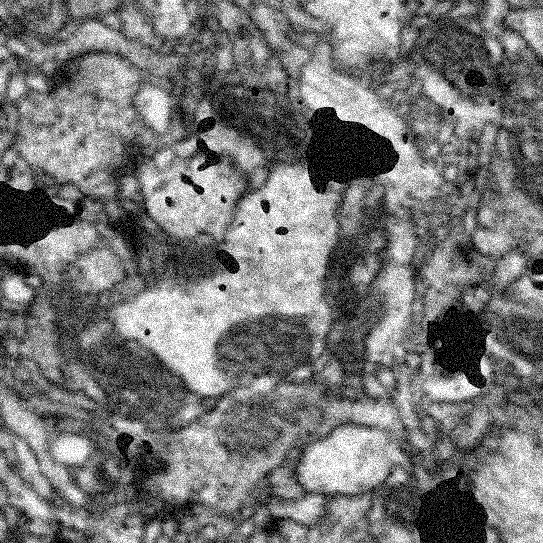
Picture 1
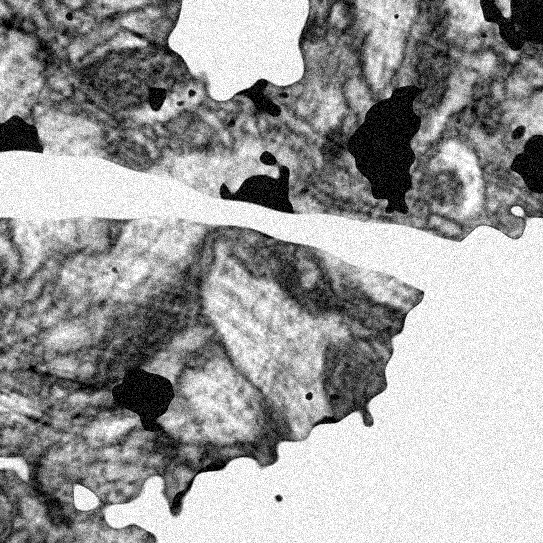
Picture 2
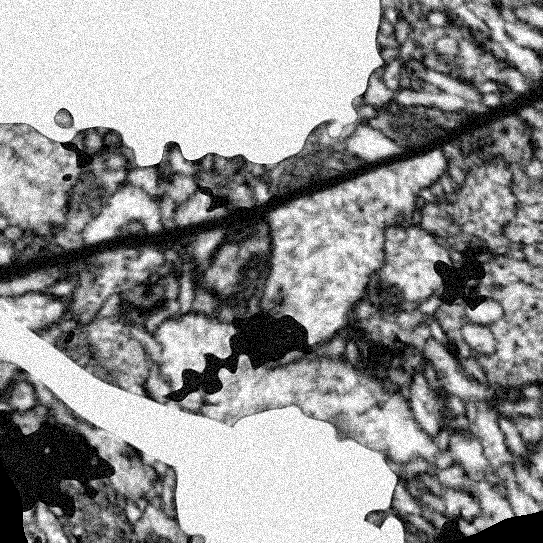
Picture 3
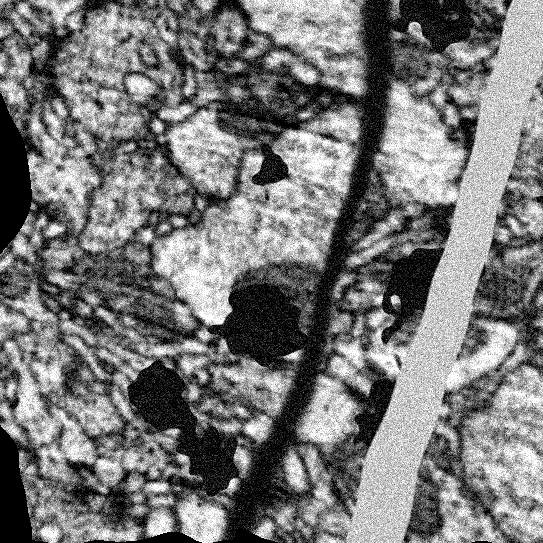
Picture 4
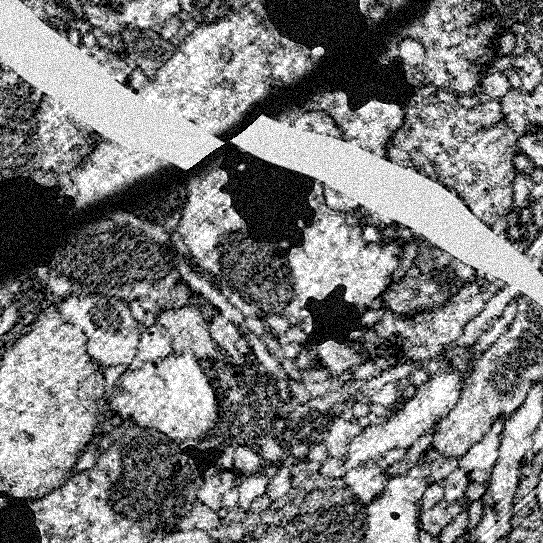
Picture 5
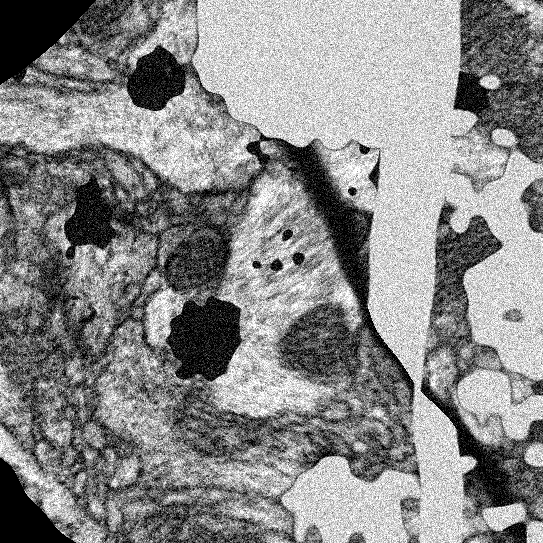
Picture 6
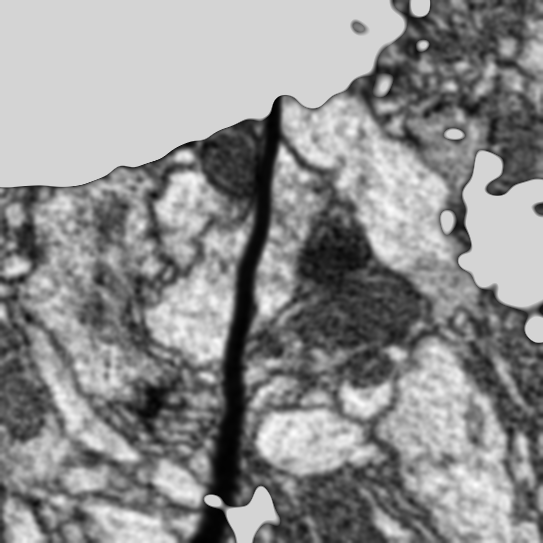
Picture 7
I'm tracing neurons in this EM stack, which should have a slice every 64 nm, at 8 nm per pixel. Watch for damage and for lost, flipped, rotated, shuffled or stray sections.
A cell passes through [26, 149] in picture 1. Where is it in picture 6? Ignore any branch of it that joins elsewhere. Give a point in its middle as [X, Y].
[88, 301]

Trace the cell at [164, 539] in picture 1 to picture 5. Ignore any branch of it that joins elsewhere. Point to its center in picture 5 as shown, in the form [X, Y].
[367, 481]

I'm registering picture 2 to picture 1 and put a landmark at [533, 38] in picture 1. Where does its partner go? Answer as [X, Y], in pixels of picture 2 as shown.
[130, 2]

